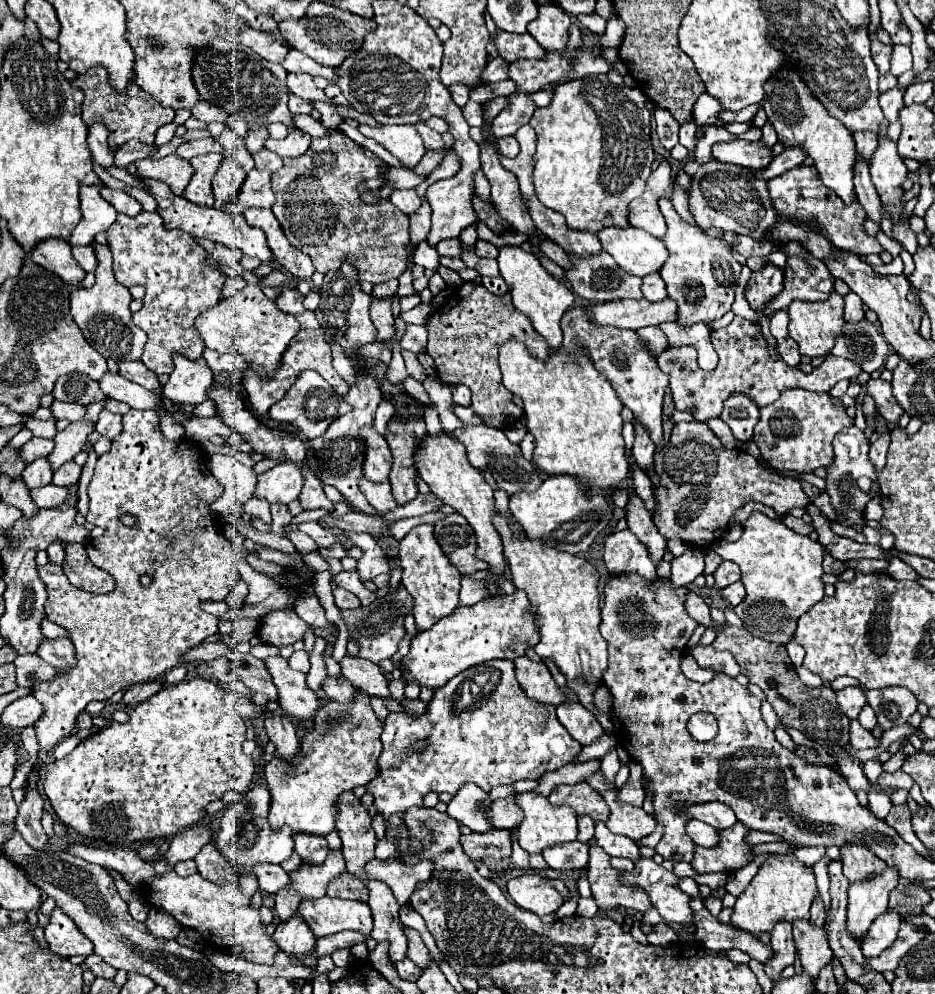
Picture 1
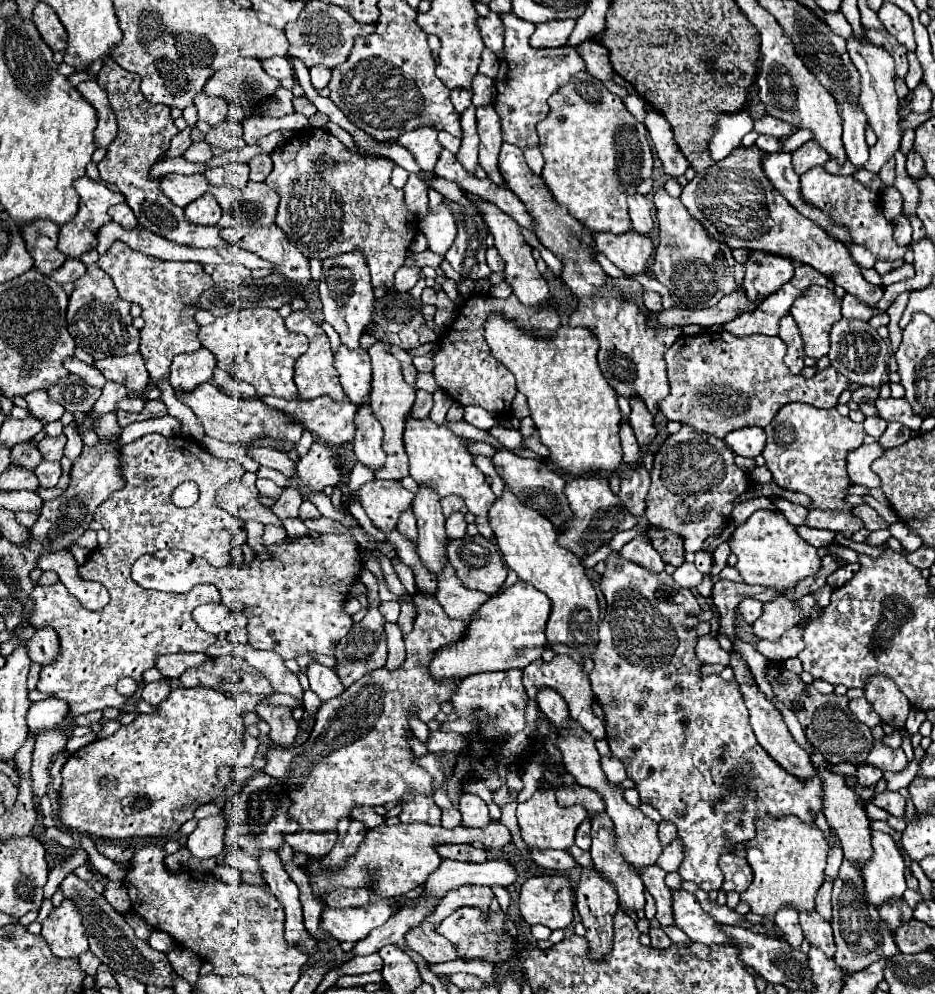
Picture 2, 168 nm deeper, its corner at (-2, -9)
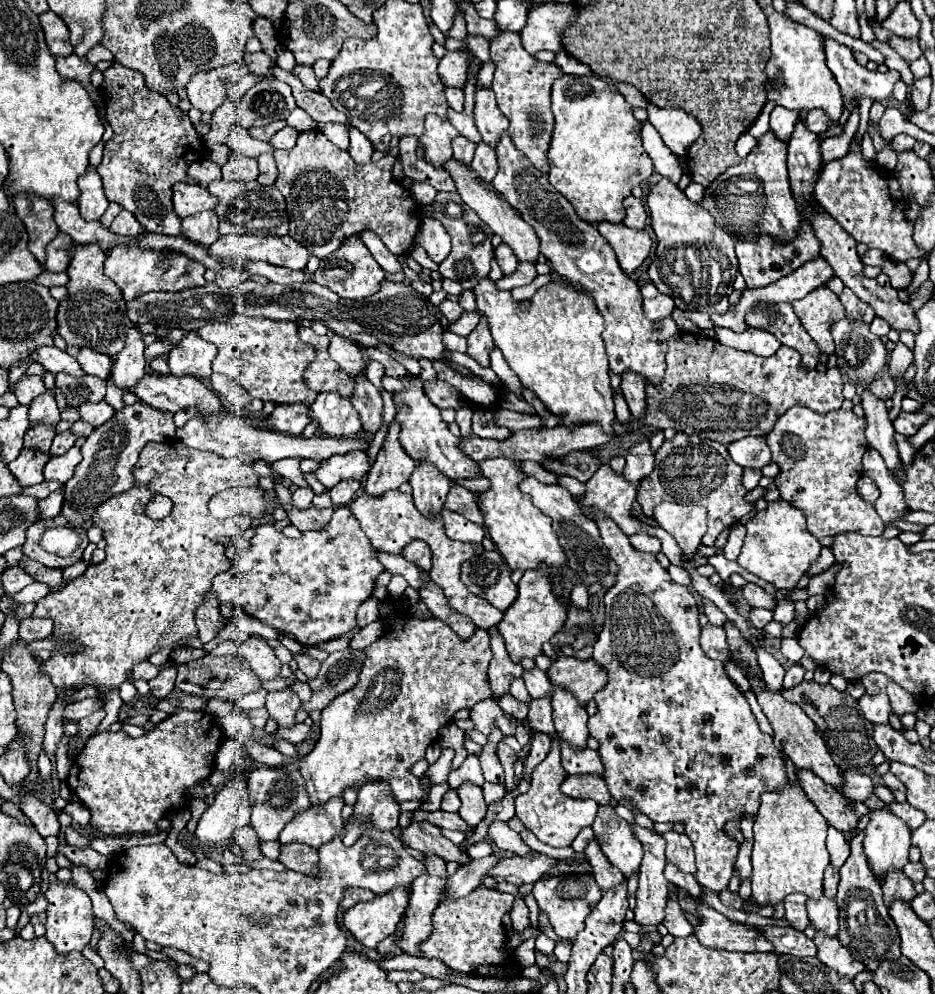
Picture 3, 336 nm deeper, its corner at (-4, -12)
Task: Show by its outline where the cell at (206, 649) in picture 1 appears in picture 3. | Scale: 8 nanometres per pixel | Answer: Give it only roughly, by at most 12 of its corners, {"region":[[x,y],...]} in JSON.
{"region":[[149,660],[139,662],[131,680],[155,678],[163,668],[177,666],[175,662],[151,664]]}

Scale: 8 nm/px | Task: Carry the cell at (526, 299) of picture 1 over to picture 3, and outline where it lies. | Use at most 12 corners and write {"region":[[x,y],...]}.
{"region":[[447,160],[459,196],[519,262],[535,264],[535,230],[469,166]]}

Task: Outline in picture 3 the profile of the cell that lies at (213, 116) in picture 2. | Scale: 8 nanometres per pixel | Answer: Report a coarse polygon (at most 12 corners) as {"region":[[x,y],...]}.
{"region":[[233,62],[199,72],[187,84],[187,98],[201,112],[213,114],[229,86],[249,68]]}

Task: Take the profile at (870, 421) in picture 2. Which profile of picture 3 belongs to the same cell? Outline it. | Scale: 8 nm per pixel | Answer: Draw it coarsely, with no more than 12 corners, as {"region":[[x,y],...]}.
{"region":[[863,392],[865,438],[903,478],[885,402]]}

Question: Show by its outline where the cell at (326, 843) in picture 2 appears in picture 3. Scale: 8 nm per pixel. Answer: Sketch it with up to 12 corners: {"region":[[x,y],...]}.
{"region":[[343,798],[301,812],[283,828],[281,844],[311,848],[343,828]]}

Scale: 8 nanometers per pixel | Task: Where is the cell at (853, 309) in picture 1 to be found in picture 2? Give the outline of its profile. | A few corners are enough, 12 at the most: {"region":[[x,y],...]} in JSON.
{"region":[[857,297],[843,301],[843,317],[869,321],[875,315],[873,307],[861,305]]}

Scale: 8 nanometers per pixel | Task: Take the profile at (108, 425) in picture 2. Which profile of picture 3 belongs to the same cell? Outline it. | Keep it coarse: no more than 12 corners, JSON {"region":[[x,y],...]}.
{"region":[[107,402],[81,404],[79,414],[93,428],[103,426],[115,410]]}

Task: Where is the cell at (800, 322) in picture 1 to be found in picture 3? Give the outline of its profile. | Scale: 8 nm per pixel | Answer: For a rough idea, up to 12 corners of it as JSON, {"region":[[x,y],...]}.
{"region":[[827,286],[795,300],[793,310],[825,354],[833,354],[829,328],[845,312]]}

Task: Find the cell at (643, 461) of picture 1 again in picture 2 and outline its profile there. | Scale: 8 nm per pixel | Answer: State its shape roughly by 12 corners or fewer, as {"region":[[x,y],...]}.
{"region":[[641,401],[631,403],[629,423],[641,449],[655,439],[653,415]]}

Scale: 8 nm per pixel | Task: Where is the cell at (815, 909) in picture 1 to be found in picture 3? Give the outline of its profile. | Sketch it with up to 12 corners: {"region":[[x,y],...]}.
{"region":[[833,866],[825,870],[825,896],[837,892],[839,872]]}

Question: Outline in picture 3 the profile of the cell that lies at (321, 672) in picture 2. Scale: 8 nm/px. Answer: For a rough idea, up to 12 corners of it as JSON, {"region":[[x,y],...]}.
{"region":[[297,654],[297,666],[309,680],[319,672],[319,662]]}

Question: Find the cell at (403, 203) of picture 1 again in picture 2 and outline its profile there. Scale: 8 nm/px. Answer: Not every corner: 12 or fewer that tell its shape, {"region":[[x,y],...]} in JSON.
{"region":[[417,175],[405,183],[405,203],[419,219],[427,215],[427,183]]}

